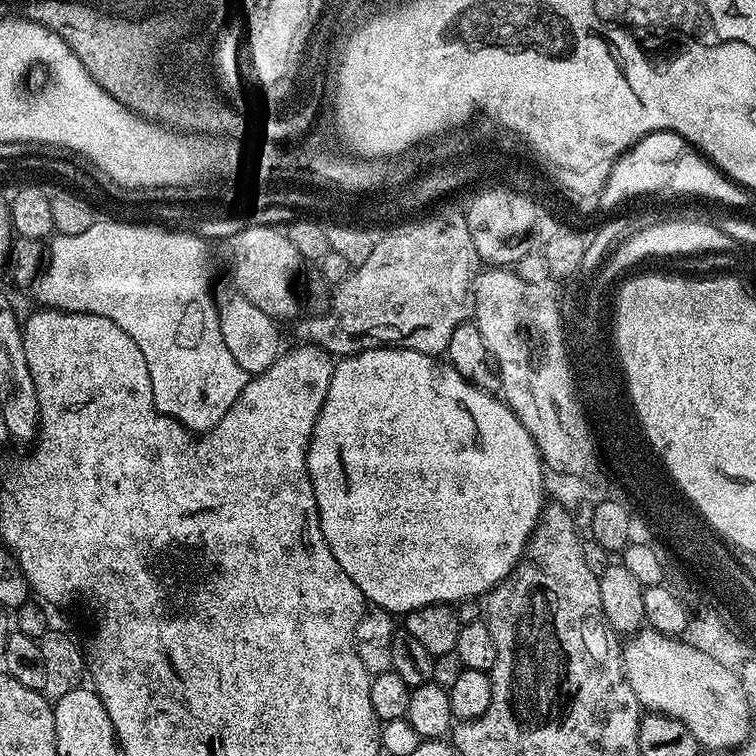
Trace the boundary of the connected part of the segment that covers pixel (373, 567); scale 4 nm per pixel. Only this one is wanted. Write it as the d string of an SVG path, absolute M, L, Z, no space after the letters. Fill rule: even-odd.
M391 346L366 348L359 354L349 354L343 357L342 362L336 364L336 373L330 378L328 397L326 402L322 402L322 410L318 414L316 425L312 431L312 438L308 445L306 466L310 474L310 482L314 486L314 502L318 506L322 534L326 538L326 546L330 546L330 554L334 554L334 558L338 558L338 566L342 566L342 570L346 570L346 574L354 582L354 586L358 586L358 590L362 590L364 599L369 605L383 608L385 612L393 614L407 614L418 610L422 606L430 606L431 604L450 604L455 606L462 600L487 597L489 591L498 587L512 573L513 567L519 564L522 550L528 547L530 534L535 533L538 517L546 507L546 499L544 500L544 472L546 473L546 465L543 460L538 458L536 446L529 441L526 429L521 428L519 420L513 417L511 411L506 410L503 403L498 402L495 395L482 394L480 389L472 387L472 383L469 380L464 380L462 374L451 371L447 363L436 363L440 362L434 362L433 357L421 356L409 348L394 348Z

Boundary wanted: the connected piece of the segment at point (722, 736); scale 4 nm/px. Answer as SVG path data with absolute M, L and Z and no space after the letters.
M641 630L623 645L624 678L630 690L638 698L641 709L648 712L659 712L672 720L680 720L690 734L700 743L701 749L725 748L731 750L739 747L733 737L738 724L724 720L714 720L714 686L706 682L706 670L698 670L692 654L676 656L668 652L668 636L651 630Z

